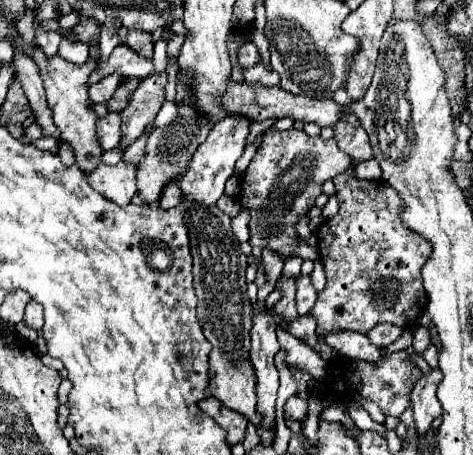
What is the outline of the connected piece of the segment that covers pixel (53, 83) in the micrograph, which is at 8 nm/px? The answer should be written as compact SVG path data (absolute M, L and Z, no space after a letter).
M24 46L22 50L26 54L30 54L40 68L40 74L44 78L44 90L46 90L48 106L54 112L54 122L56 122L58 130L62 132L62 140L68 142L74 148L76 164L84 172L92 172L100 164L100 158L104 154L104 148L100 146L98 136L96 136L98 116L96 116L96 112L92 108L92 102L90 102L90 96L88 96L88 74L92 74L96 62L89 59L86 64L78 66L78 64L66 62L60 56L54 56L54 58L48 60L38 46Z

